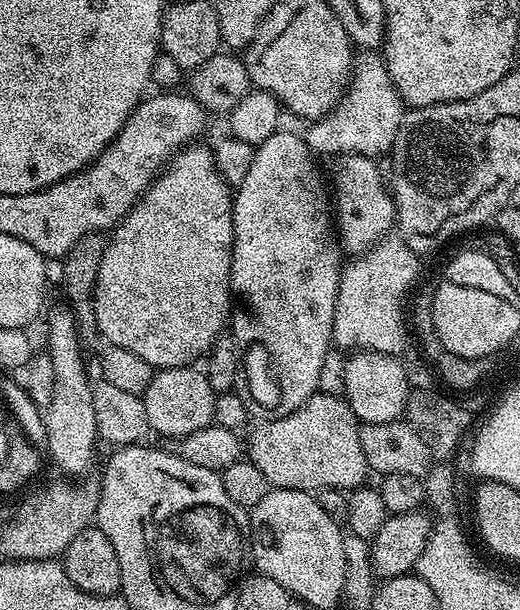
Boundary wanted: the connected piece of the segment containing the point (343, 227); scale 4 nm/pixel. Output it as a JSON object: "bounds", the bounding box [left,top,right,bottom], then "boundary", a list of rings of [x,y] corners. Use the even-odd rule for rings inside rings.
{"bounds":[331,152,395,254],"boundary":[[[353,152],[349,155],[338,155],[335,162],[337,165],[333,168],[331,192],[335,197],[335,228],[339,233],[339,243],[346,253],[360,254],[379,243],[381,237],[394,227],[395,213],[391,188],[382,169],[381,172],[377,169],[378,161],[372,156],[361,156],[359,153]]]}

